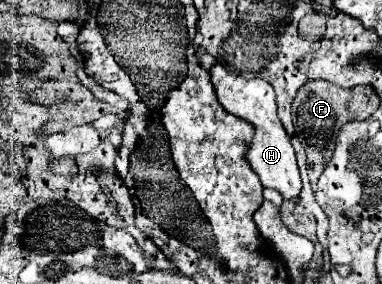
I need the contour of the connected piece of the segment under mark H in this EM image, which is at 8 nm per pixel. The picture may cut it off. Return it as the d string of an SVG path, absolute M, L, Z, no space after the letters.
M216 63L212 67L210 79L214 83L214 89L216 89L216 95L218 95L218 101L222 103L222 107L232 115L250 121L256 127L256 135L250 143L246 159L248 159L252 171L260 177L262 187L280 191L284 195L284 199L298 197L300 189L302 189L302 179L300 179L296 155L294 155L294 149L290 143L290 135L286 133L284 125L280 123L280 119L276 115L276 101L274 101L272 85L258 77L246 79L240 75L232 75L220 63Z

